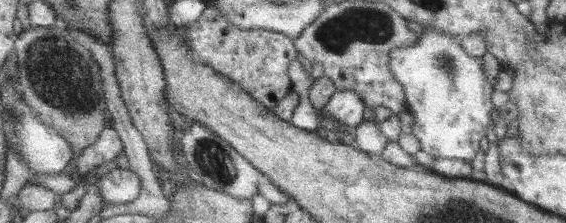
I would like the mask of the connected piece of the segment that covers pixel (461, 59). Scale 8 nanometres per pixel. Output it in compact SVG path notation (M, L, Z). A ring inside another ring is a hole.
M427 29L410 47L396 48L392 54L392 69L396 80L401 82L408 96L408 110L415 117L412 133L417 137L421 151L437 158L460 159L470 162L482 144L491 124L491 112L495 111L491 95L494 86L483 74L482 57L468 55L458 40L451 35Z

